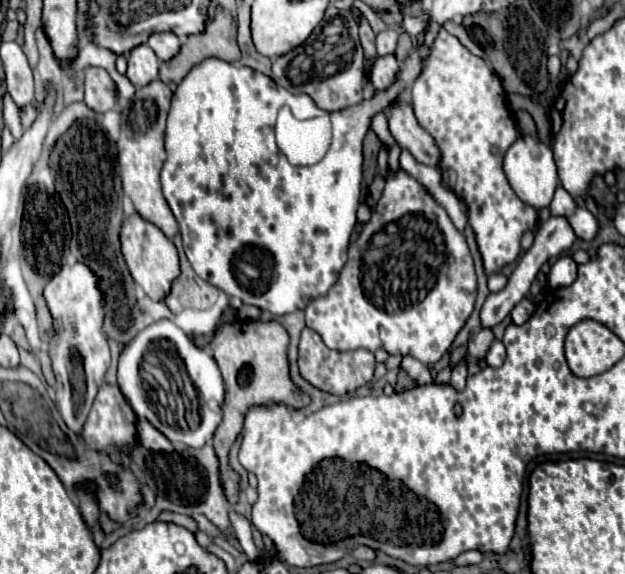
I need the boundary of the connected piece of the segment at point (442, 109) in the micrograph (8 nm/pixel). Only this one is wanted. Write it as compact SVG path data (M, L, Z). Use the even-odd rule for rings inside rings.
M440 29L422 75L410 89L410 103L420 127L434 137L440 149L442 185L466 205L468 225L474 229L486 275L500 273L518 259L522 235L538 229L538 211L516 197L504 173L504 155L520 133L506 107L500 77L454 35Z

